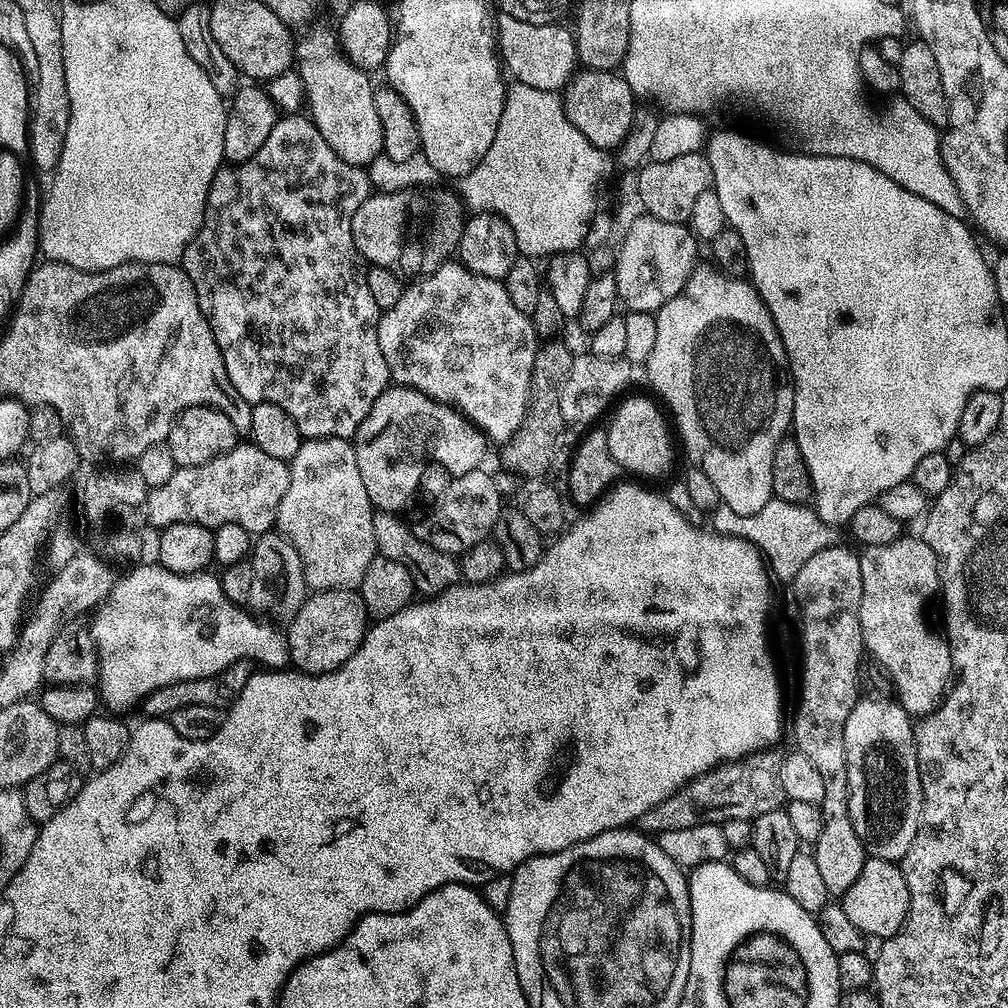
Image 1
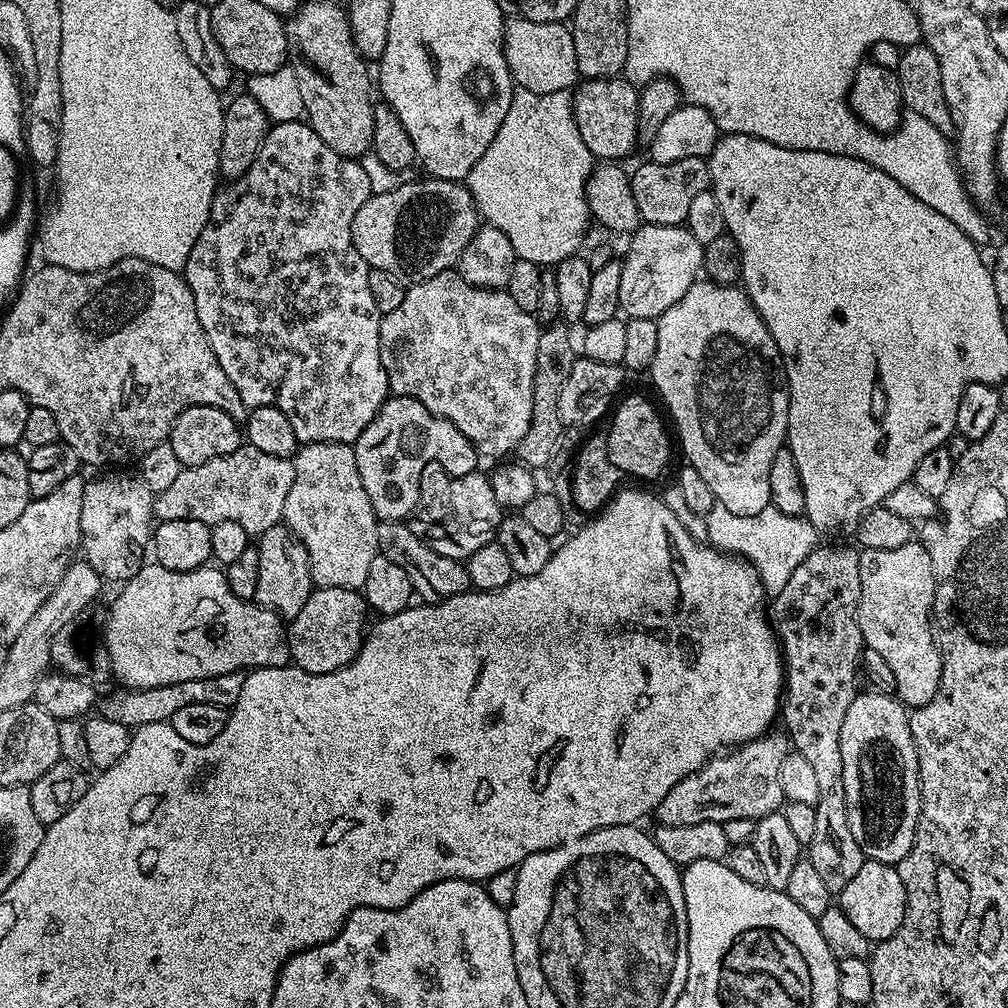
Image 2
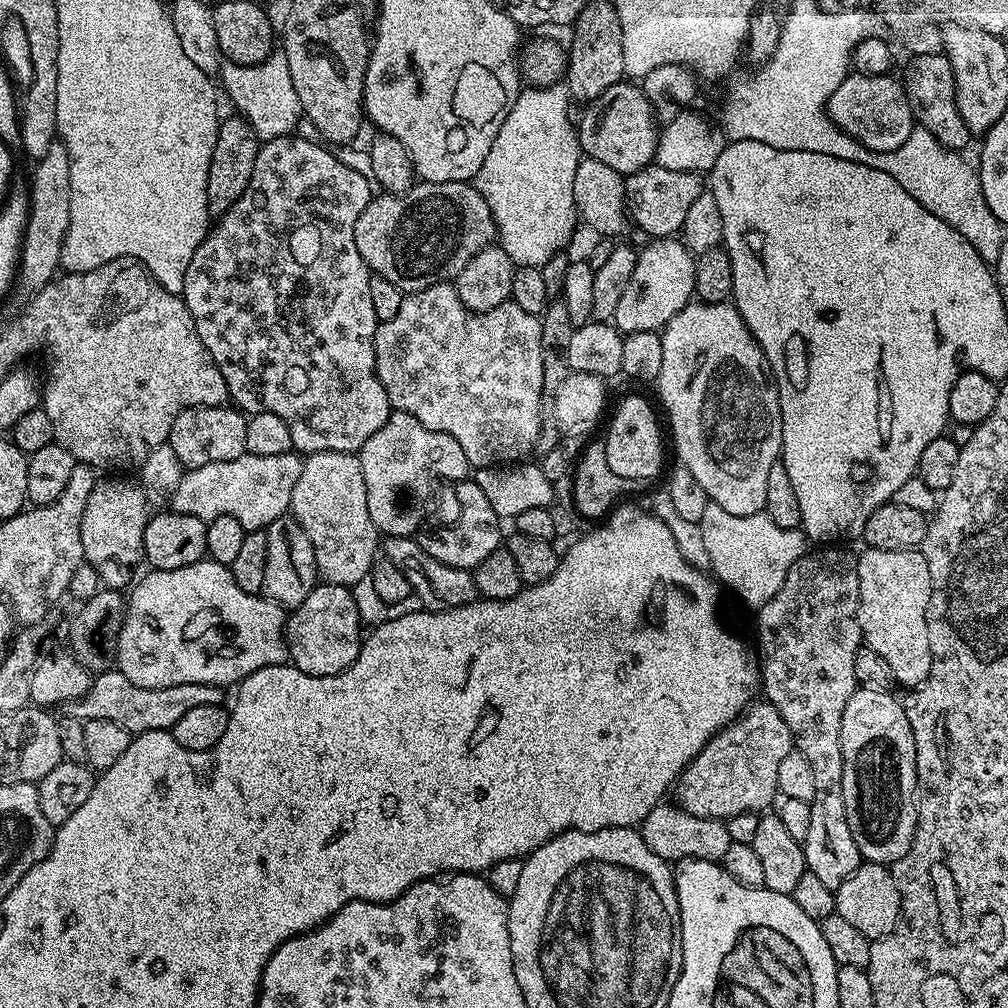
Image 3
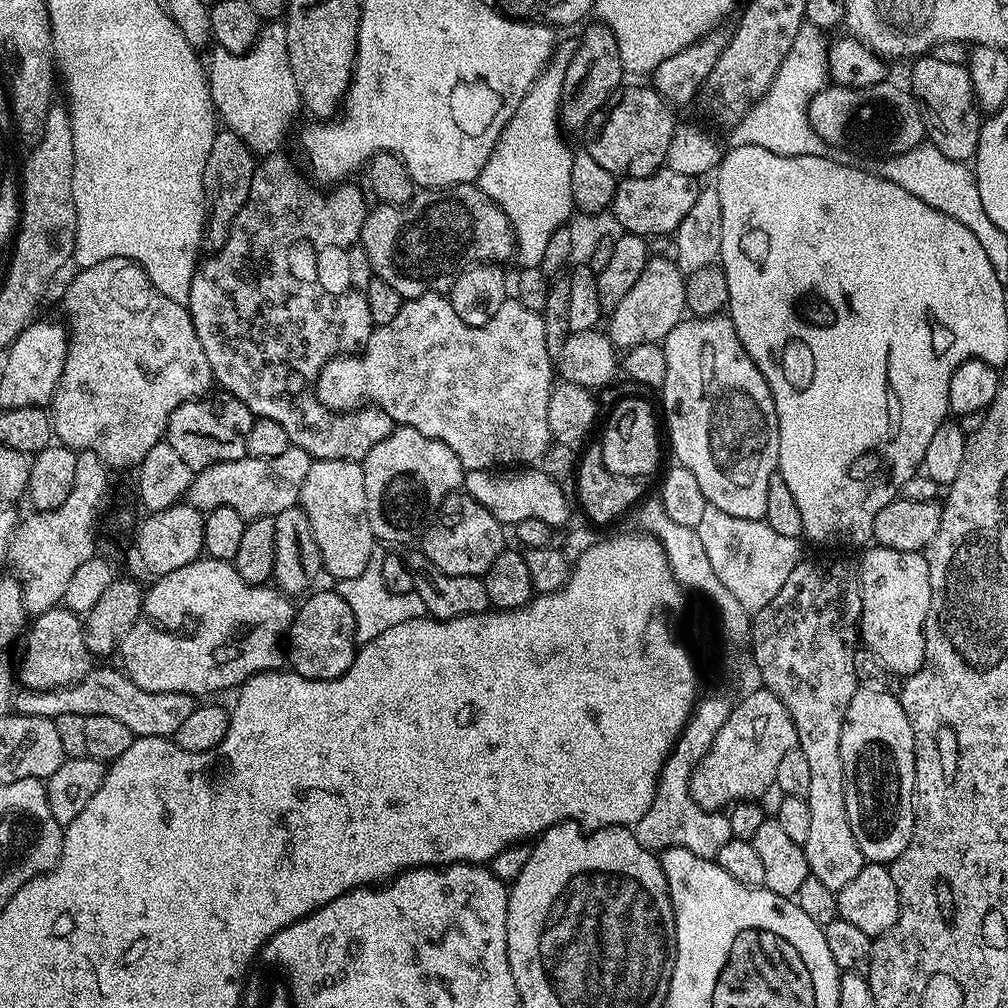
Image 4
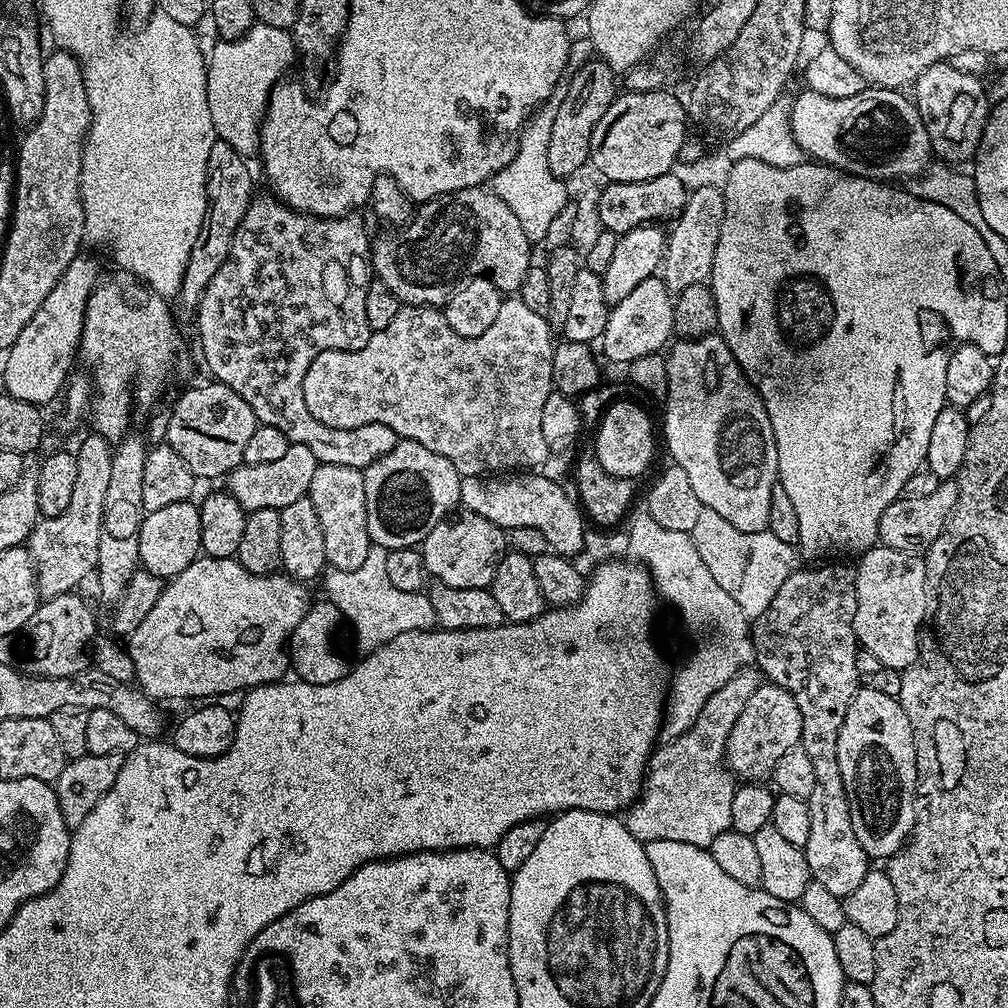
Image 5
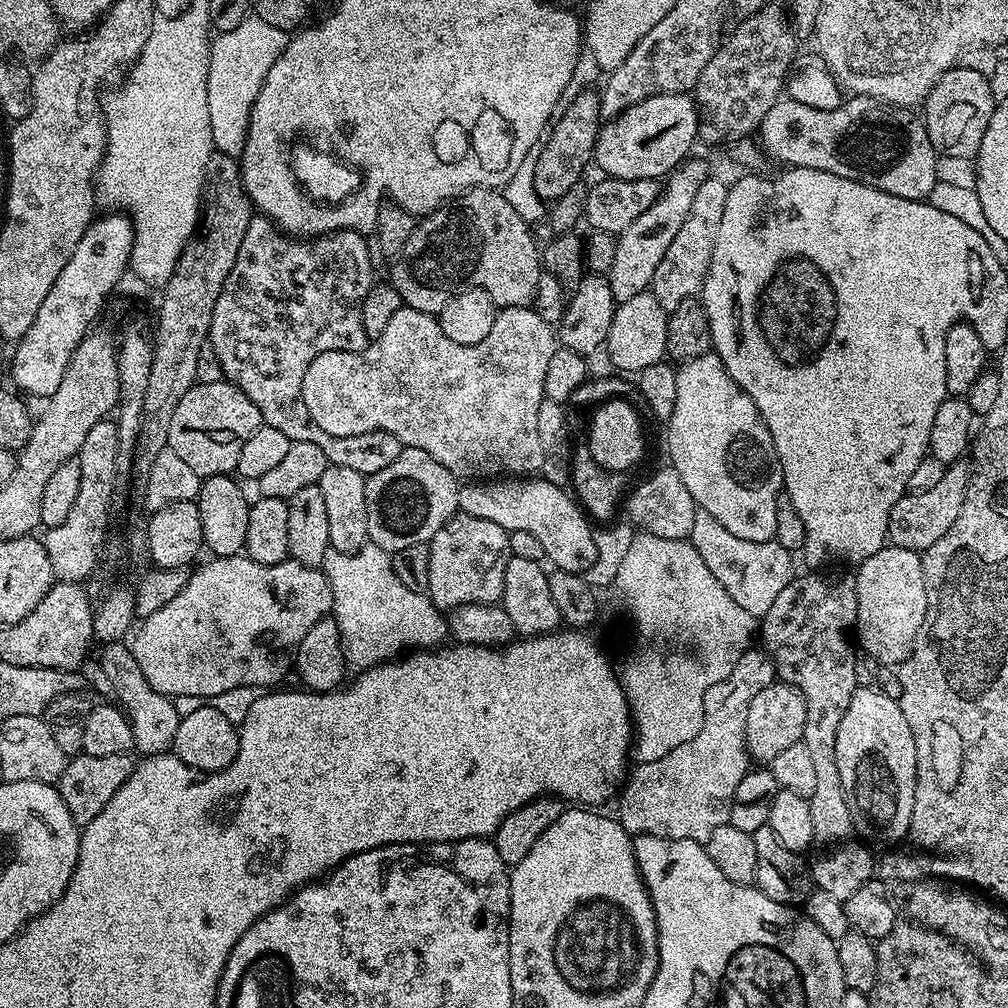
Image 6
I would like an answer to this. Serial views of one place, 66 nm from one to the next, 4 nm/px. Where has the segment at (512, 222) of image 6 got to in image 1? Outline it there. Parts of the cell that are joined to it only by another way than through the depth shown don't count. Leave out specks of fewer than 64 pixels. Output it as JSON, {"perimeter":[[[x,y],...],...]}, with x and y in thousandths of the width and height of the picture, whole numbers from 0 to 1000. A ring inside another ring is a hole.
{"perimeter":[[[422,185],[420,187],[401,187],[397,190],[373,190],[366,193],[349,217],[349,235],[353,247],[366,263],[382,266],[398,276],[416,276],[425,274],[435,264],[445,257],[444,254],[456,244],[456,234],[460,231],[462,207],[451,189],[443,190],[438,185]]]}

